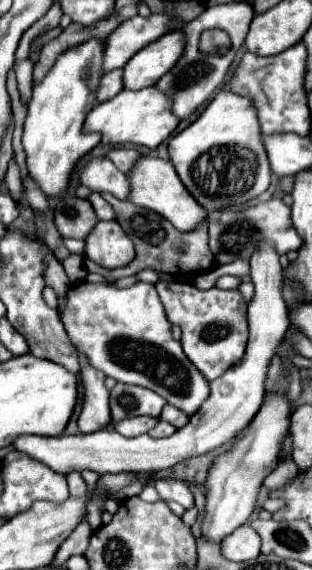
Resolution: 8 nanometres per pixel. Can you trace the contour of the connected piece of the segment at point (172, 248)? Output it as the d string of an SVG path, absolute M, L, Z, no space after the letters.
M103 193L103 199L111 203L111 207L117 213L117 223L123 227L123 231L129 235L129 239L135 243L135 259L121 269L103 269L99 265L95 265L93 261L85 259L85 269L89 273L99 273L103 277L111 277L111 279L121 279L127 275L137 275L143 269L155 269L155 271L163 271L163 273L171 273L171 275L191 275L191 273L201 273L213 267L215 259L213 253L207 245L207 225L203 223L199 229L191 231L191 233L181 233L177 231L165 217L157 215L155 211L143 209L133 205L131 201L119 201L117 197L113 197L111 193Z

